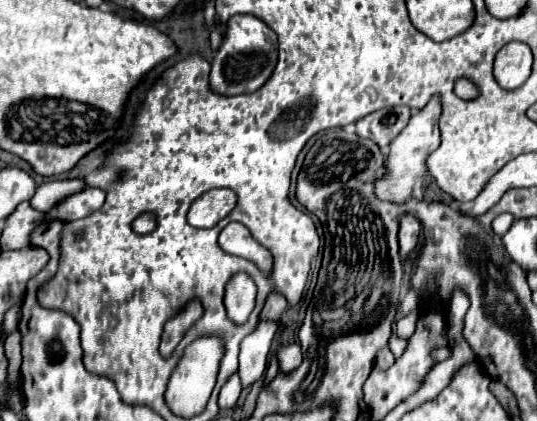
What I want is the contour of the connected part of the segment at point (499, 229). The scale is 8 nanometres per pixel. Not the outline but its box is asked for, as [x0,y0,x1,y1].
[492,214,514,236]

